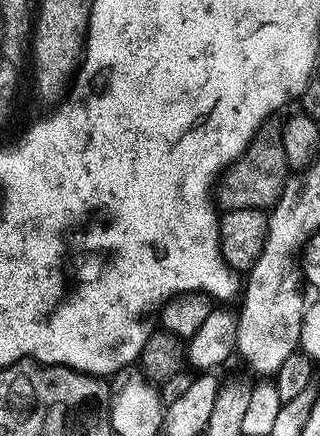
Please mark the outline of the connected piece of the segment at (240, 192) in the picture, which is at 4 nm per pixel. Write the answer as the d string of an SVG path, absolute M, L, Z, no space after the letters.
M271 117L260 125L248 149L227 168L216 189L216 203L226 211L236 209L270 209L278 202L291 174L288 157L284 155L283 124Z

